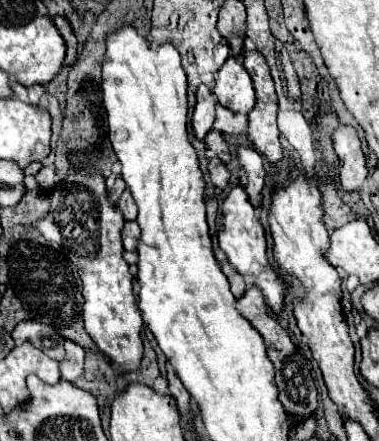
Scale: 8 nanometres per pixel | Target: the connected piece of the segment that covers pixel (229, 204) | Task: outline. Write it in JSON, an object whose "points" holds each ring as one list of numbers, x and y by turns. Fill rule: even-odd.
{"points":[[240,185,232,187,232,191,228,193,228,197,222,203,222,211,220,211,220,231,218,231,218,243,222,247,222,251,226,253,228,261,234,265,234,269,244,277,246,283,254,283,260,287,266,305,274,311,280,313,282,311,282,291,284,285,280,281,280,277,276,275,276,271,272,269,272,265,268,263,266,257,266,235,264,235,264,227,256,217,254,207,248,201,248,195,244,193,244,189]]}

